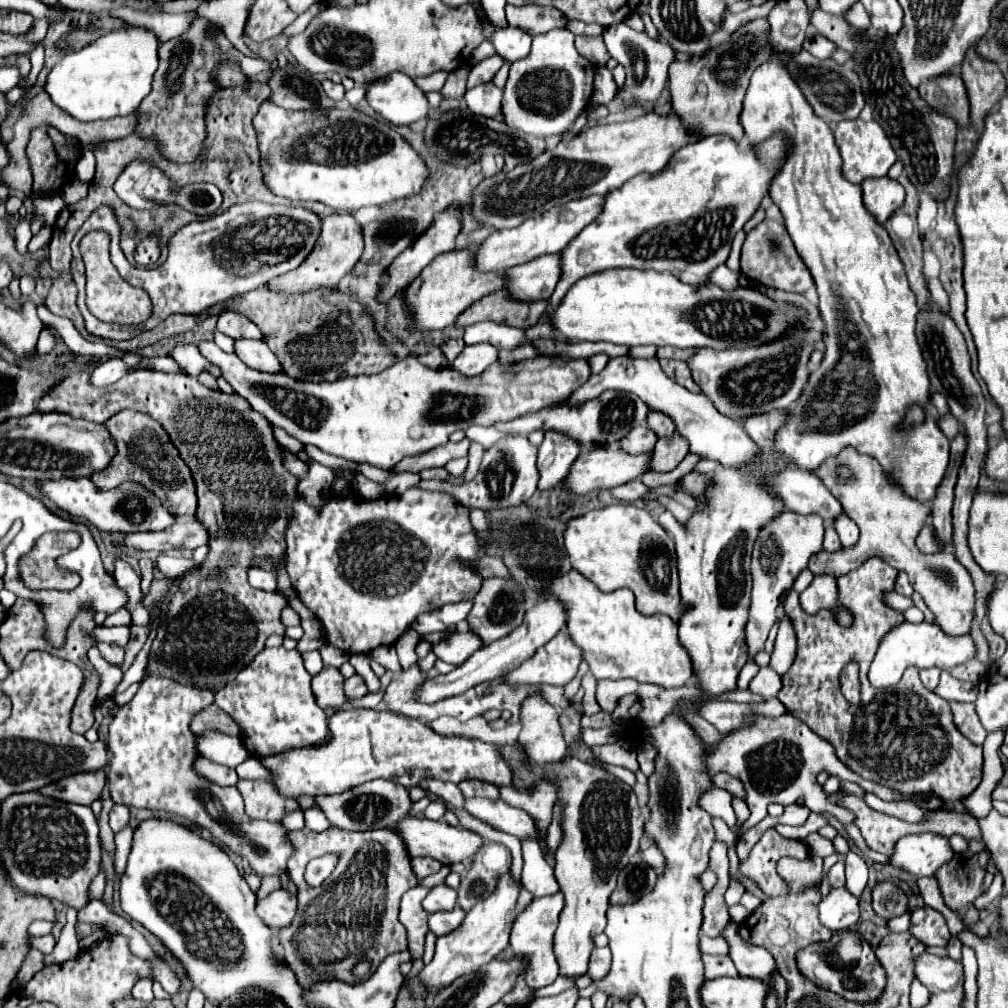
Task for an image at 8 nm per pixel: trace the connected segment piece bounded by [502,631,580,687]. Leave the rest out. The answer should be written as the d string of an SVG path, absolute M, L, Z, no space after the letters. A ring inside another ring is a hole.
M560 631L552 641L540 647L520 667L502 677L510 687L518 685L558 685L564 687L574 679L580 665L580 649Z

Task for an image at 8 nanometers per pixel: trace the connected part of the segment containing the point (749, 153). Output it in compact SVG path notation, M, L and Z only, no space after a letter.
M782 133L772 135L762 145L744 149L728 135L712 135L704 137L698 143L690 143L676 151L664 171L658 173L640 173L628 179L620 189L610 191L604 197L604 205L600 215L586 225L566 249L562 249L560 259L560 281L550 297L550 303L560 303L566 291L576 283L580 277L616 269L616 267L636 267L636 269L654 269L654 271L668 271L676 275L680 281L690 285L706 285L710 283L710 273L726 263L730 243L744 227L744 223L754 215L760 201L768 195L768 185L776 175L780 163L786 155L786 139Z

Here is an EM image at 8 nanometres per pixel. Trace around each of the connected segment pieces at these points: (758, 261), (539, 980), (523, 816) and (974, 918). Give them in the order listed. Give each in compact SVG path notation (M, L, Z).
M774 203L766 207L766 219L746 235L746 241L742 247L740 271L754 283L762 283L766 287L774 287L790 293L804 293L806 289L814 287L814 279L806 269L806 265L802 263L800 255L796 253L794 243L786 233L782 215Z
M556 893L550 897L540 897L540 899L534 899L528 905L528 909L524 909L514 921L514 927L510 933L510 949L516 957L524 959L526 983L532 991L554 983L554 979L558 977L558 961L556 961L554 949L552 949L552 935L556 931L556 923L558 923L558 915L560 915L562 907L564 907L562 893Z
M466 799L466 811L504 833L516 835L518 839L536 837L536 827L534 827L532 817L528 813L524 813L522 809L510 807L502 799L498 799L498 801Z
M968 841L972 853L980 855L978 863L960 863L956 857L952 863L944 865L936 877L944 895L944 901L952 911L960 915L966 927L972 927L980 921L980 911L974 907L974 901L982 895L982 879L984 867L990 861L990 853L986 851L982 841Z

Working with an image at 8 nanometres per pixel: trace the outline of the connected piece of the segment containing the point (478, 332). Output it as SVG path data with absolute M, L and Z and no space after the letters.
M476 323L464 331L464 343L474 345L474 343L490 343L498 351L514 351L520 345L526 343L526 333L520 329L504 327L498 323Z

